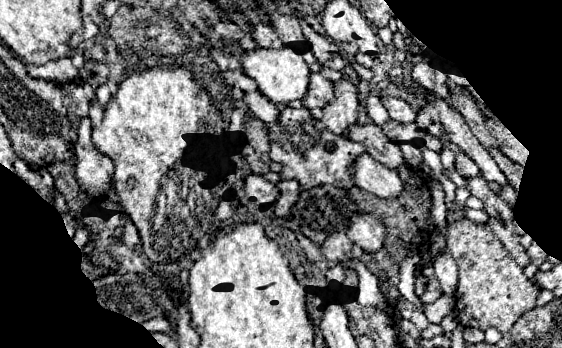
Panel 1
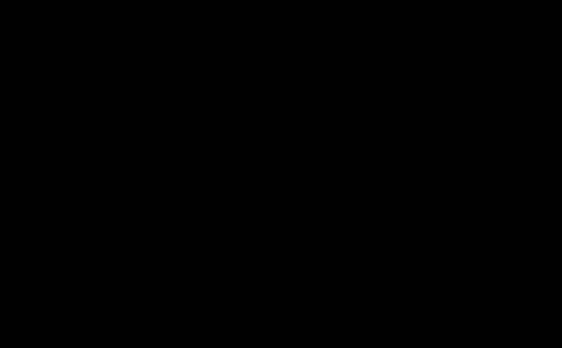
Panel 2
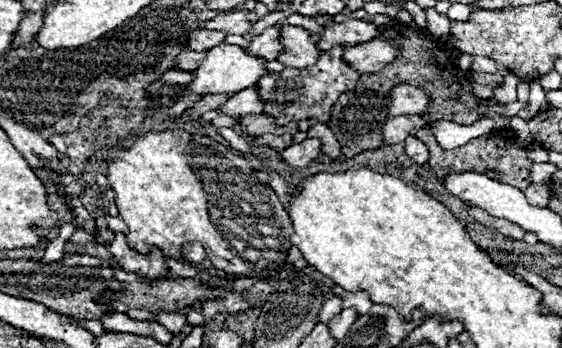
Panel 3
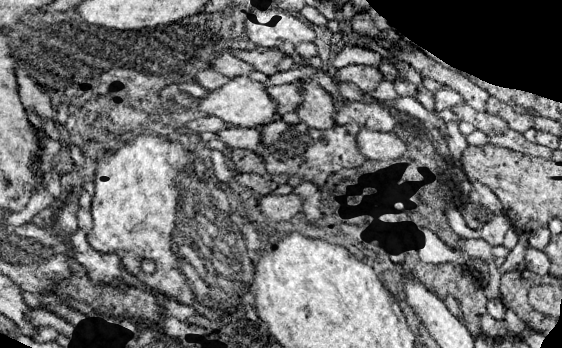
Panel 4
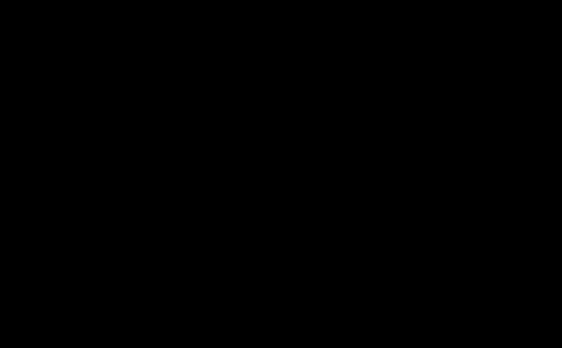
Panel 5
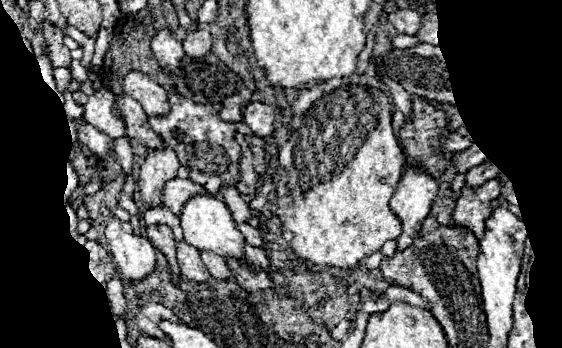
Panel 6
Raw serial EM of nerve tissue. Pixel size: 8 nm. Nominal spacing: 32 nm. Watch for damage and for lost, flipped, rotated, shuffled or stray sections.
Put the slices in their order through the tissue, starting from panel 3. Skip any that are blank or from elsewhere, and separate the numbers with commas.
3, 4, 1, 6

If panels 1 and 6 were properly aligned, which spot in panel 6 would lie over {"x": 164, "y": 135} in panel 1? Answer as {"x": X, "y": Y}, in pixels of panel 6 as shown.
{"x": 331, "y": 212}

